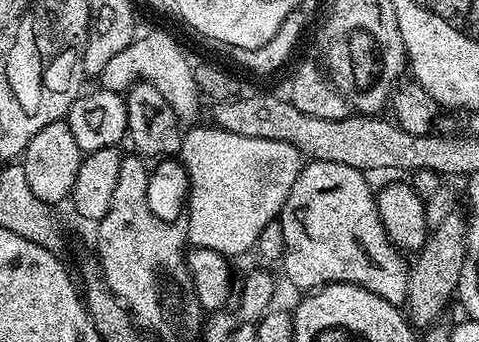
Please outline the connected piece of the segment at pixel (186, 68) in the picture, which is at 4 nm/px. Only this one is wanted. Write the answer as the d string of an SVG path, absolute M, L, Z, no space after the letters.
M164 31L160 36L148 37L142 44L132 42L105 66L105 71L101 71L97 81L102 88L122 94L126 94L135 82L148 81L150 85L157 87L157 91L161 91L161 95L165 95L165 103L173 107L180 122L191 123L199 113L201 94L197 87L193 61L183 54L182 47L170 35L170 32Z

